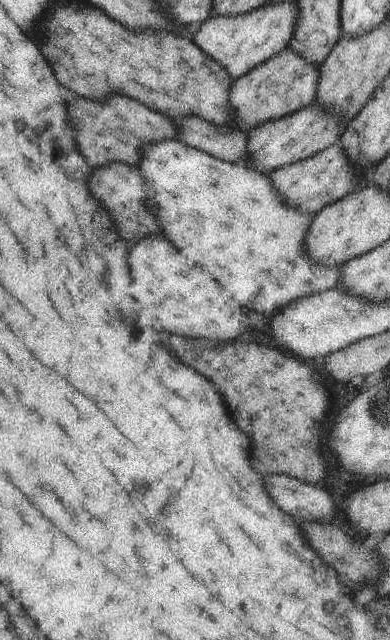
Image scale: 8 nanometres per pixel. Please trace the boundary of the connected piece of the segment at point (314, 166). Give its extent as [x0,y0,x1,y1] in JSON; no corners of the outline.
[266,143,364,217]

